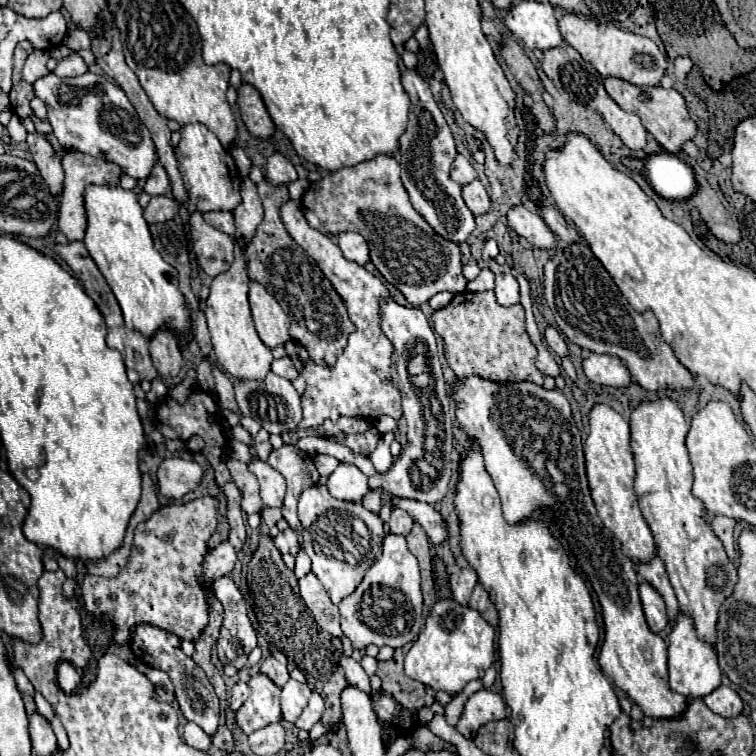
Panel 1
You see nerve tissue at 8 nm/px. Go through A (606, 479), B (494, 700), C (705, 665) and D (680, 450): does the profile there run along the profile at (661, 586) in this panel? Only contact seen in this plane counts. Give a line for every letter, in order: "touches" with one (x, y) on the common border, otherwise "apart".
A: touches (646, 563)
B: apart
C: touches (676, 619)
D: touches (669, 580)

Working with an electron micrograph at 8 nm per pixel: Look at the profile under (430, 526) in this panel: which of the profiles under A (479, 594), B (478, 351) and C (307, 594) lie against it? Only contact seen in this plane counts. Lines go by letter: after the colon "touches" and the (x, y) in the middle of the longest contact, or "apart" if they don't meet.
A: apart
B: apart
C: apart

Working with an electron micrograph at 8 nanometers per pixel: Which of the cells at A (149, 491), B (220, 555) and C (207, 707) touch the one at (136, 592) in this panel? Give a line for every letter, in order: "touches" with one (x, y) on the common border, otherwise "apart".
A: touches (142, 522)
B: touches (203, 570)
C: touches (155, 627)

